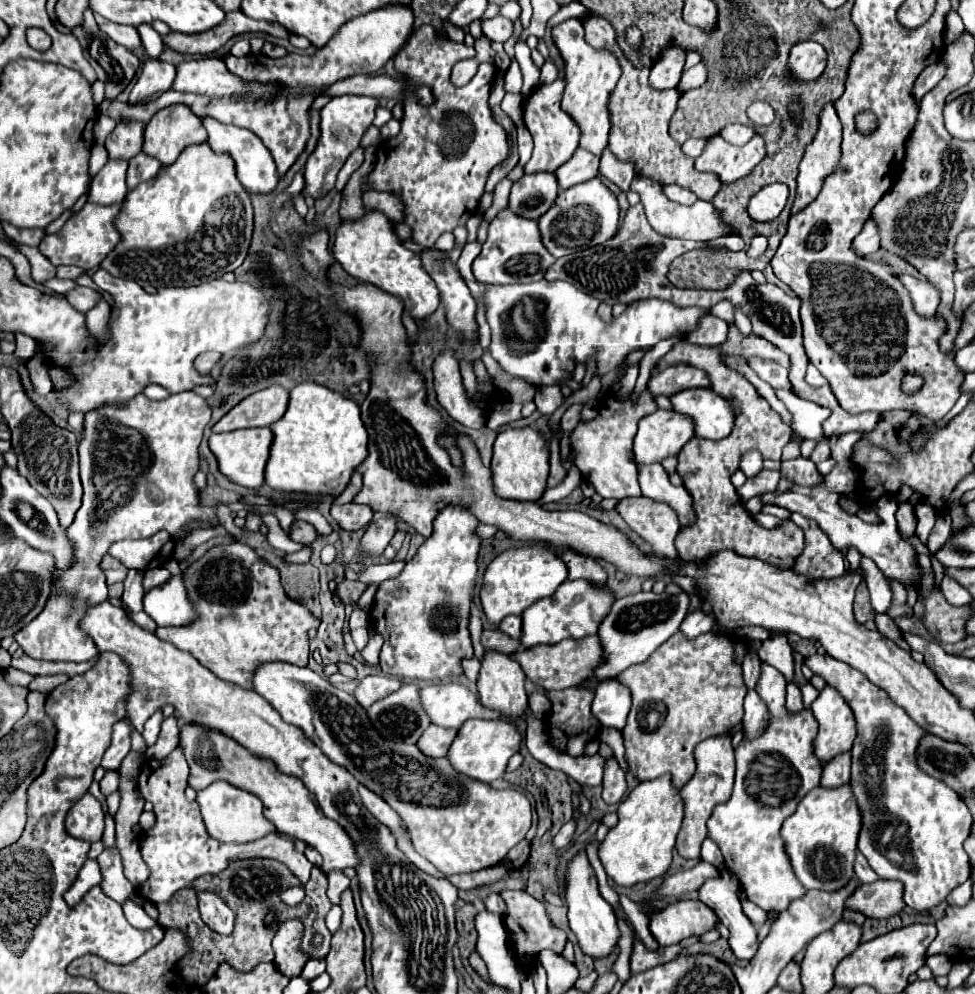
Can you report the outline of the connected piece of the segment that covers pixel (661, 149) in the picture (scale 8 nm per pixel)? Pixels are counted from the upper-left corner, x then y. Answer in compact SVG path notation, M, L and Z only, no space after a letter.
M588 15L584 19L586 41L592 47L608 47L614 49L614 55L622 61L622 77L610 97L610 113L612 113L612 129L610 129L610 149L620 161L630 161L636 165L636 173L650 177L661 185L676 184L680 187L690 187L704 201L712 201L720 191L722 183L714 173L698 173L694 169L694 159L690 159L678 141L674 141L668 133L668 123L676 111L676 103L680 99L678 89L658 91L650 87L650 69L636 69L616 43L614 27L596 15Z

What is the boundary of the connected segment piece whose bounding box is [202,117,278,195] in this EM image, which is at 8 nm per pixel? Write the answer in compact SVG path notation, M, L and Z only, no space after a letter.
M210 117L202 119L204 121L204 127L208 129L208 145L216 151L216 153L228 153L232 155L234 163L236 163L236 175L240 179L240 183L246 187L246 191L250 195L266 195L266 193L272 193L278 185L278 173L276 173L276 165L270 157L270 151L262 145L262 141L242 129L242 127L234 127L234 125L224 125L224 123L218 123Z

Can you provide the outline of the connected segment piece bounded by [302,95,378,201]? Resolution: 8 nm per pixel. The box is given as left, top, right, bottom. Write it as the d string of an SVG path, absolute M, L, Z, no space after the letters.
M342 95L342 97L332 97L332 101L320 111L320 117L322 117L320 139L318 139L316 151L308 157L306 167L304 167L304 189L302 189L304 199L312 197L316 201L316 199L326 197L330 191L334 191L336 175L342 169L348 155L360 147L362 135L374 121L376 107L378 107L378 99L358 97L358 95Z

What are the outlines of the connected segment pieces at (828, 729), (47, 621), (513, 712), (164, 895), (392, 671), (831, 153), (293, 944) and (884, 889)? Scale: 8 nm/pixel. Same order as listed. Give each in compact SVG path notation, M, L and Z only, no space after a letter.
M826 685L810 709L820 725L814 741L818 759L828 763L836 755L850 751L856 739L856 719L844 697L834 687Z
M194 391L170 395L162 401L152 401L140 393L124 405L100 405L90 413L84 413L84 433L80 439L80 477L84 485L84 497L74 523L66 531L66 537L74 549L74 563L68 569L58 571L58 583L54 585L44 611L14 635L28 657L40 661L82 663L90 661L98 653L90 635L80 629L82 613L76 613L68 607L88 607L86 601L108 601L108 585L100 563L112 543L122 539L152 537L158 531L168 531L176 541L184 541L192 533L186 529L190 521L204 521L210 527L220 525L216 507L200 507L200 489L194 485L194 475L200 467L198 447L208 421L210 407L206 399Z
M500 651L484 653L478 673L478 695L486 707L498 709L510 719L520 717L528 709L524 681L526 675L518 661Z
M174 749L168 757L156 761L148 759L142 767L142 773L138 777L140 791L146 801L152 801L154 805L154 815L156 823L154 827L142 831L138 835L138 847L142 853L142 859L150 867L150 879L138 887L138 893L152 901L152 903L164 903L168 901L176 891L186 889L198 879L200 875L206 873L220 873L224 871L234 859L252 859L252 857L268 857L282 861L284 865L294 871L294 875L306 883L310 879L310 869L312 863L304 857L304 853L294 849L294 839L280 835L280 833L270 833L258 841L252 843L220 843L212 839L206 831L200 805L196 801L188 801L184 791L188 787L188 763L182 757L182 749Z
M446 505L434 519L434 533L418 549L414 559L406 563L402 573L394 579L386 579L376 593L376 601L370 611L370 623L378 627L384 637L380 653L380 667L392 677L416 677L416 679L446 679L462 675L462 661L472 657L470 641L470 607L472 589L478 575L478 551L482 539L476 535L480 521L464 505Z
M826 105L826 109L822 111L822 117L820 117L820 129L818 129L814 141L806 147L804 159L800 161L798 191L796 191L796 201L792 205L792 215L796 215L798 211L802 211L804 207L808 207L818 197L818 193L820 193L820 189L824 185L824 179L828 175L832 175L834 169L840 163L840 155L842 155L840 143L842 143L842 123L840 123L840 119L836 115L836 109L832 105Z
M286 921L280 925L274 941L272 941L272 947L274 947L274 953L276 953L276 967L288 975L288 977L298 977L306 965L306 961L310 959L300 943L302 943L302 933L304 933L304 925L300 921Z
M876 881L870 885L858 885L846 899L846 909L858 911L868 919L888 919L906 907L902 901L902 883Z

